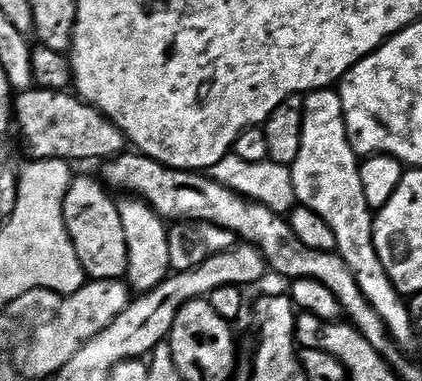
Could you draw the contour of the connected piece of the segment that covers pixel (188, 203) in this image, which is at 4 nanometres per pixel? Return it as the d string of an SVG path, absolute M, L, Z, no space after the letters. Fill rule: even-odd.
M123 151L117 157L111 157L101 169L100 181L107 190L115 194L126 193L122 195L145 201L167 223L201 223L206 227L219 225L220 228L235 233L245 244L254 246L266 260L267 266L273 272L275 269L280 276L290 277L294 281L324 279L323 286L332 291L340 304L346 302L346 297L358 297L362 294L355 273L349 269L341 255L337 252L312 251L312 247L304 247L304 243L296 239L289 220L283 214L234 193L213 176L185 169L167 169L153 157L137 151Z

